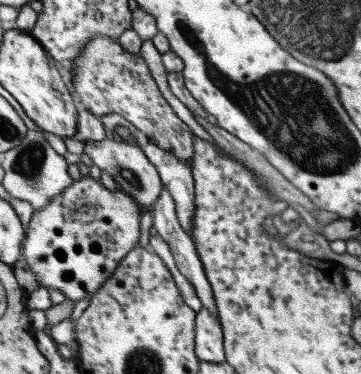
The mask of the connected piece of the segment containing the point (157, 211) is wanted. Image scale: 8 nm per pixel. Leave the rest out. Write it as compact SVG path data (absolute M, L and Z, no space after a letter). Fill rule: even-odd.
M162 184L161 190L159 191L159 196L152 204L150 210L153 218L152 227L155 228L157 234L168 244L177 270L192 284L197 298L200 300L202 306L216 316L215 303L208 280L204 275L201 261L197 256L191 237L182 229L177 216L175 216L175 203L171 198L170 192L165 188L165 185Z

